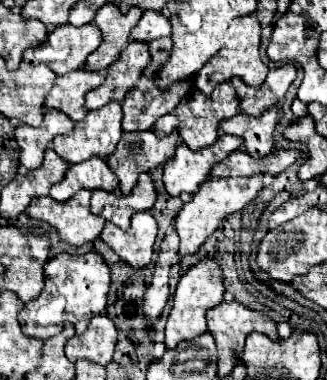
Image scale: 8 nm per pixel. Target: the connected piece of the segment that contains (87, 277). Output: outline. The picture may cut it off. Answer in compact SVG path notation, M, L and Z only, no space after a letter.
M67 252L57 254L45 264L45 288L39 298L25 304L19 312L19 324L25 336L47 340L55 336L65 322L71 322L77 332L85 330L91 316L97 316L107 306L109 292L109 268L97 252L87 252L83 256L71 256Z

